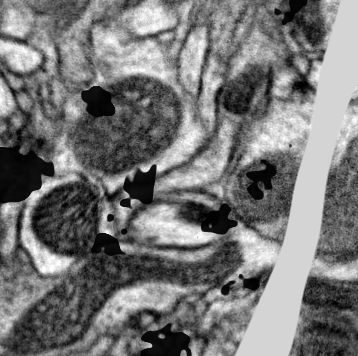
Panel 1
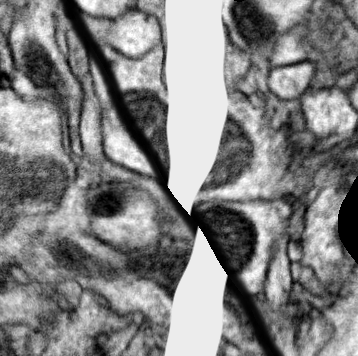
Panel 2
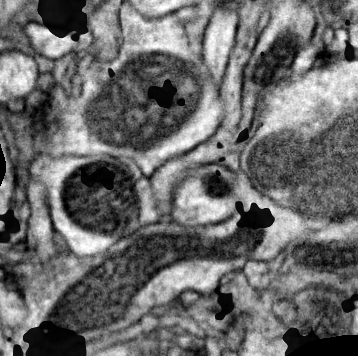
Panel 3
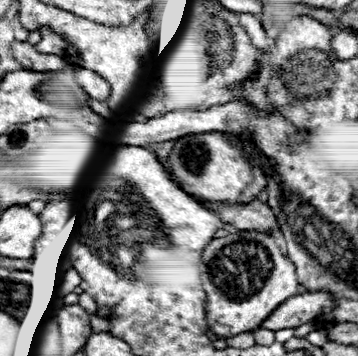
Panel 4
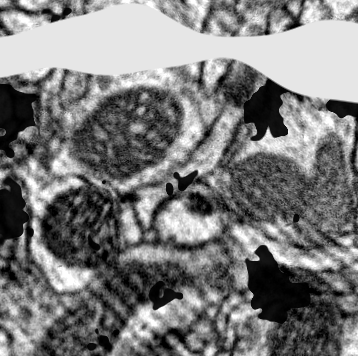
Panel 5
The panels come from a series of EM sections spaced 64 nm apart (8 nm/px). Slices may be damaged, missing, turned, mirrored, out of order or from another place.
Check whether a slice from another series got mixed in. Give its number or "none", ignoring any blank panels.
none

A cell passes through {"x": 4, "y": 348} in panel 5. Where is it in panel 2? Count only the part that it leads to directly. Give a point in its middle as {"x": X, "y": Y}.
{"x": 319, "y": 333}

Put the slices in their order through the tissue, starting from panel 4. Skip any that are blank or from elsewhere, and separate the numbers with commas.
4, 2, 3, 1, 5

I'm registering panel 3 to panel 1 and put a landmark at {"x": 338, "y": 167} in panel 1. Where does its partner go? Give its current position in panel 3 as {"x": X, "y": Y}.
{"x": 331, "y": 127}

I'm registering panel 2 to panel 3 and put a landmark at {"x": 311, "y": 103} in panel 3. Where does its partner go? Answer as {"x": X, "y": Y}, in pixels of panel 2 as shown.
{"x": 10, "y": 123}

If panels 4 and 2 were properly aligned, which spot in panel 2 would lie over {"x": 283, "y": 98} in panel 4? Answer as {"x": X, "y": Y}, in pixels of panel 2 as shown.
{"x": 66, "y": 282}

